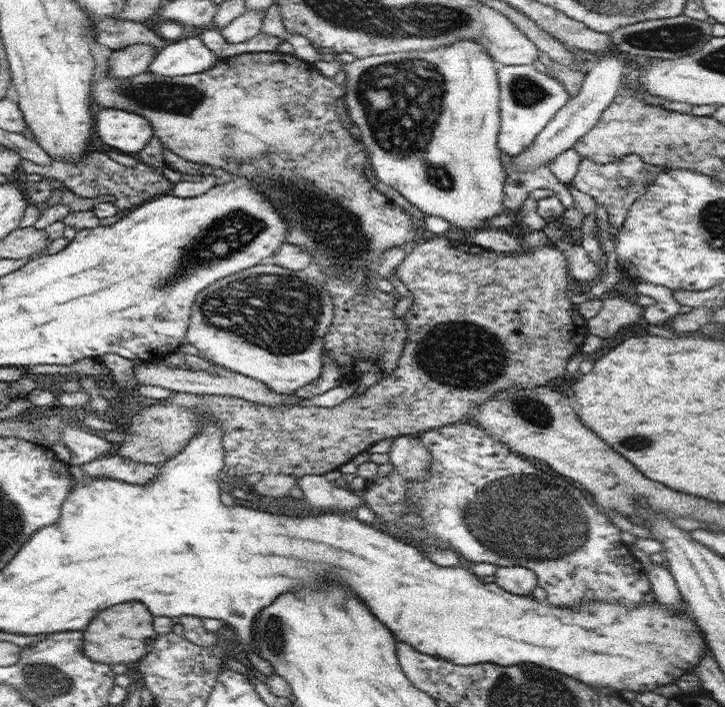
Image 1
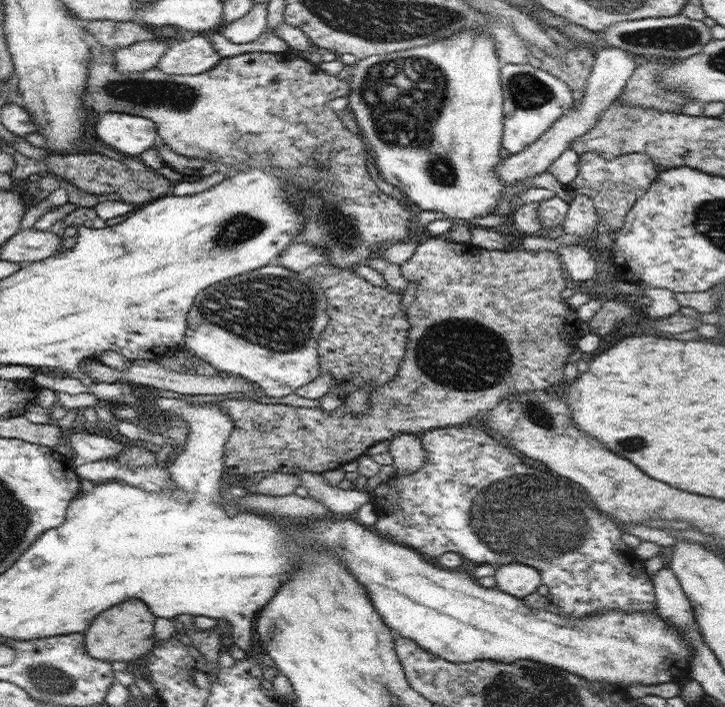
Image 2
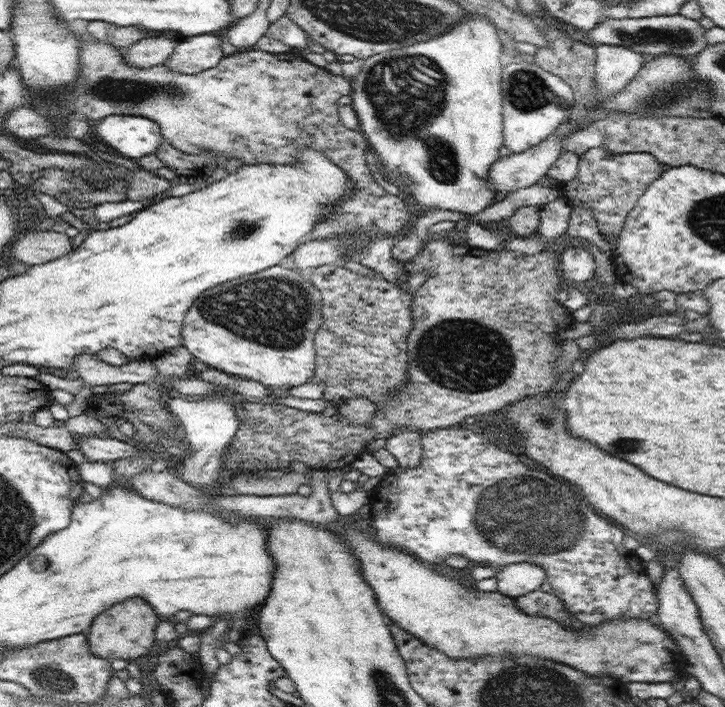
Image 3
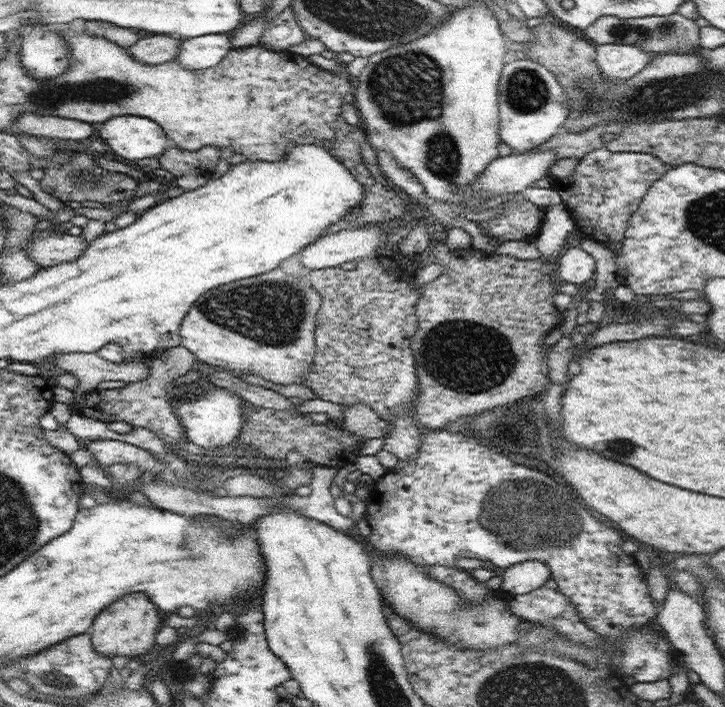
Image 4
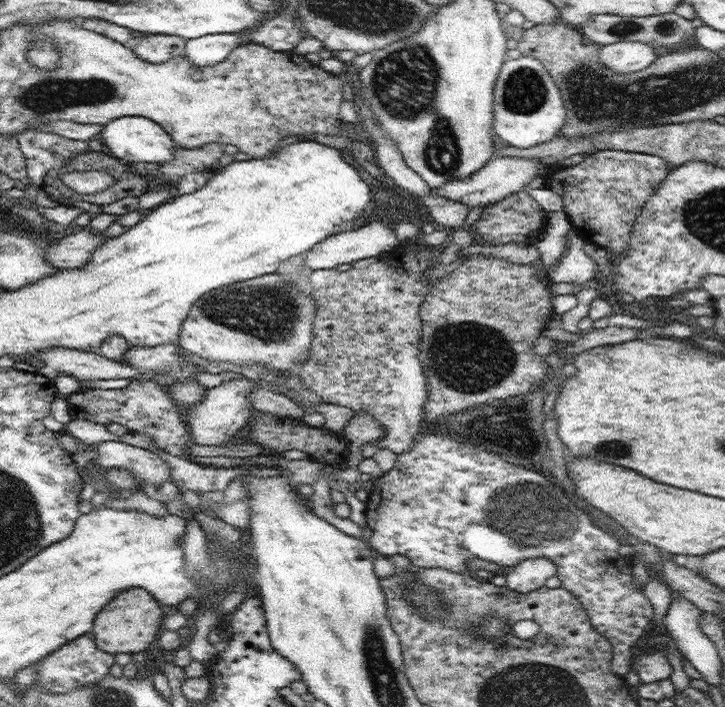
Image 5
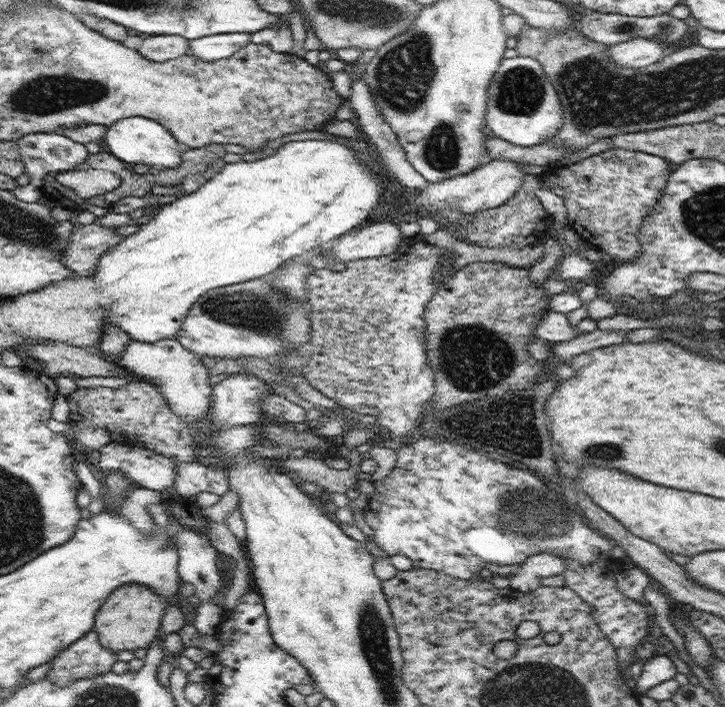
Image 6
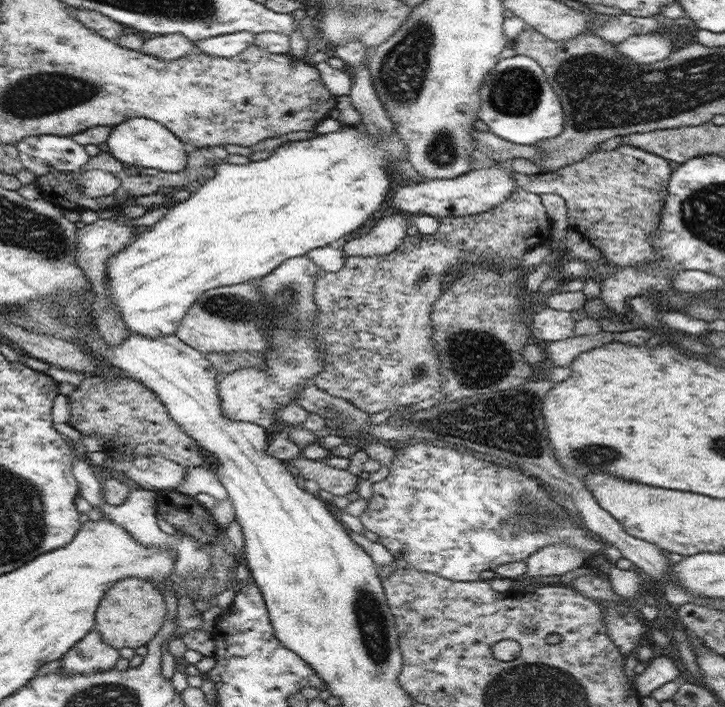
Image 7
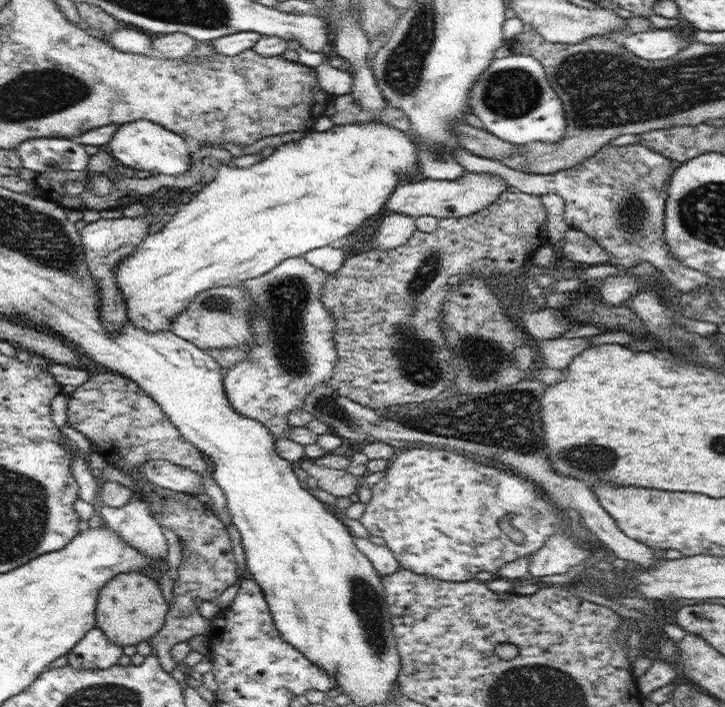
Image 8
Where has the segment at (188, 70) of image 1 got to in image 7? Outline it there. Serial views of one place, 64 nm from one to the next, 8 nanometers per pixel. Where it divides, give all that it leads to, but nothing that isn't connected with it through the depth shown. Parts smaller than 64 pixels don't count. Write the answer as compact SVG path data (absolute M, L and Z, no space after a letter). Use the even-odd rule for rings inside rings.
M233 32L221 34L212 38L196 41L196 51L210 56L230 58L244 52L251 44L254 44L257 36L253 32Z

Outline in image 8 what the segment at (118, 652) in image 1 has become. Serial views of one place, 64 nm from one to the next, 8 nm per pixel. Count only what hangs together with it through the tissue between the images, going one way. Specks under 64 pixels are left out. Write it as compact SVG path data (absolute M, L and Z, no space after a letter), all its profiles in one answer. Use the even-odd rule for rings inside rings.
M116 574L98 594L95 612L98 628L104 630L103 633L111 643L121 647L136 646L144 640L152 639L164 626L170 605L160 590L158 582L146 574Z

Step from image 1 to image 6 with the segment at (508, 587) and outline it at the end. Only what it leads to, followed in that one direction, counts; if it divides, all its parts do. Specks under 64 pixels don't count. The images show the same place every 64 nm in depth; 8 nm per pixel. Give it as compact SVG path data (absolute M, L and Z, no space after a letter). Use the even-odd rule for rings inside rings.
M554 553L534 554L523 562L519 572L509 576L509 586L523 593L536 590L542 578L563 574L566 565L568 562Z

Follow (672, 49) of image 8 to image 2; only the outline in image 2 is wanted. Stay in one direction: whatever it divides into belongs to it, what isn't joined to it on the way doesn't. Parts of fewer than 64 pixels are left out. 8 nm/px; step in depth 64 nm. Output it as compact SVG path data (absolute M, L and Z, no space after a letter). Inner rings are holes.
M606 45L596 48L592 73L586 80L584 98L580 106L578 108L571 107L571 110L563 114L558 119L558 122L555 122L540 138L536 139L534 144L518 154L511 154L510 157L501 160L497 164L495 173L499 174L503 186L516 186L517 182L522 182L527 178L546 172L550 164L564 150L570 149L571 142L576 137L586 134L595 125L605 108L608 108L610 104L621 96L621 92L627 86L628 80L632 77L636 67L636 58L627 50L620 50L620 48Z

